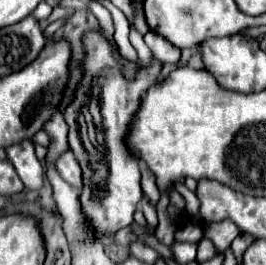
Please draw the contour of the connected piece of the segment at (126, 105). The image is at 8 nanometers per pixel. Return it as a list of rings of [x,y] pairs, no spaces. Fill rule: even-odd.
[[[101,29],[85,31],[81,41],[85,49],[83,79],[77,85],[73,101],[65,109],[65,121],[69,123],[69,147],[83,169],[81,203],[87,215],[91,215],[95,231],[113,233],[133,223],[133,213],[143,197],[139,163],[131,153],[127,153],[123,139],[127,135],[127,127],[131,125],[131,117],[139,109],[141,95],[147,87],[157,83],[163,63],[157,57],[153,57],[147,67],[139,63],[135,79],[127,79],[121,69],[123,61],[129,59],[123,55],[115,57],[113,45]]]

